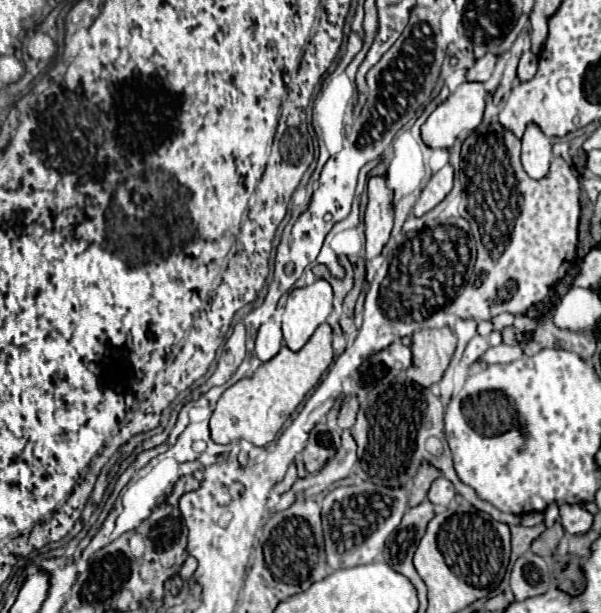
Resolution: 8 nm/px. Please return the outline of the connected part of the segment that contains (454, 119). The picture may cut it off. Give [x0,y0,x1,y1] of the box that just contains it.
[422,81,486,147]

